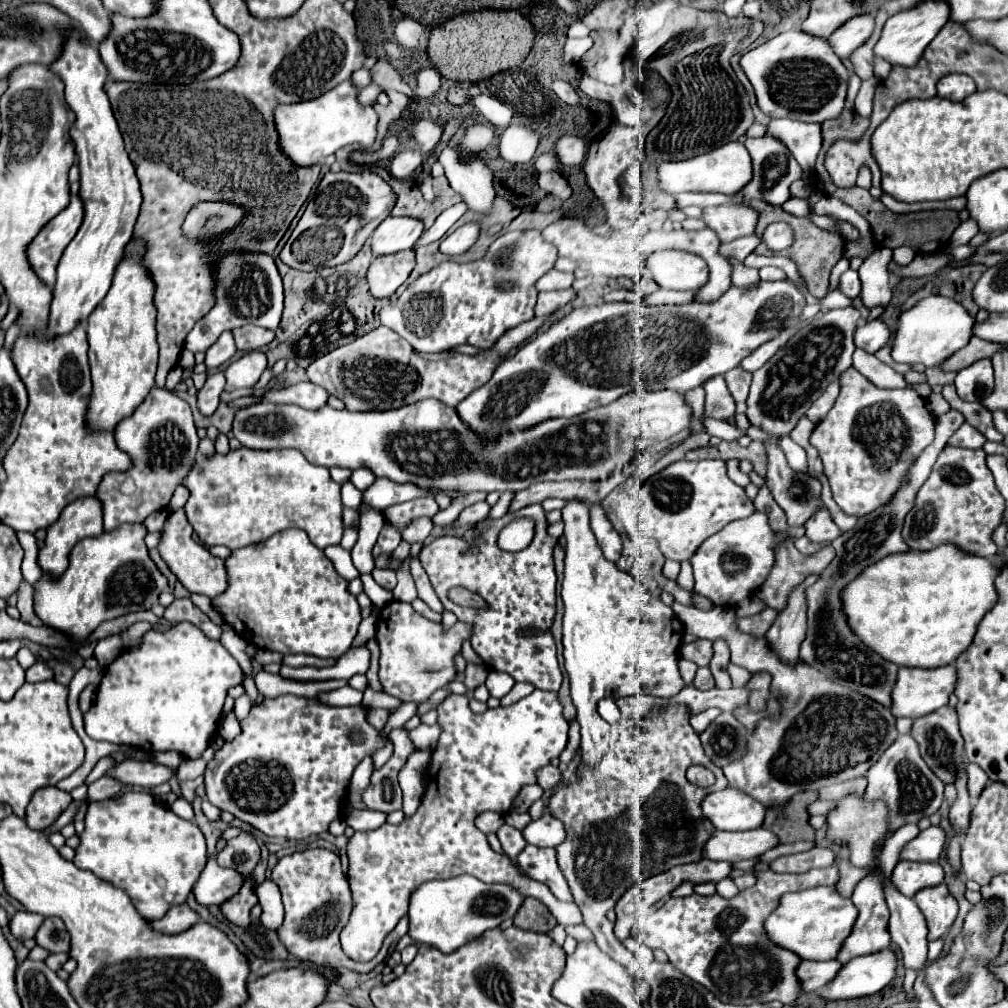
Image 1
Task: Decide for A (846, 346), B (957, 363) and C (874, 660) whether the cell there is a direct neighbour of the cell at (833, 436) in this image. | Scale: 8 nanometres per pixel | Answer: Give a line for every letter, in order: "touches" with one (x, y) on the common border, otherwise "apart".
A: touches (844, 371)
B: apart
C: touches (907, 476)

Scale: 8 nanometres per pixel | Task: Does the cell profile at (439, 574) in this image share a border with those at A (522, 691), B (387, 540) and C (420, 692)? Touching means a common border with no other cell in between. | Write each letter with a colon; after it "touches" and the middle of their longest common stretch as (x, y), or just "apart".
A: touches (526, 682)
B: apart
C: touches (470, 624)

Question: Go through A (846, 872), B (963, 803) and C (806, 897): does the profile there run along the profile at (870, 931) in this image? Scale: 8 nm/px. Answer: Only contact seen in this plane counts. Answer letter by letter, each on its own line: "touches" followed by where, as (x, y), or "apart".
A: touches (858, 882)
B: apart
C: touches (852, 927)

